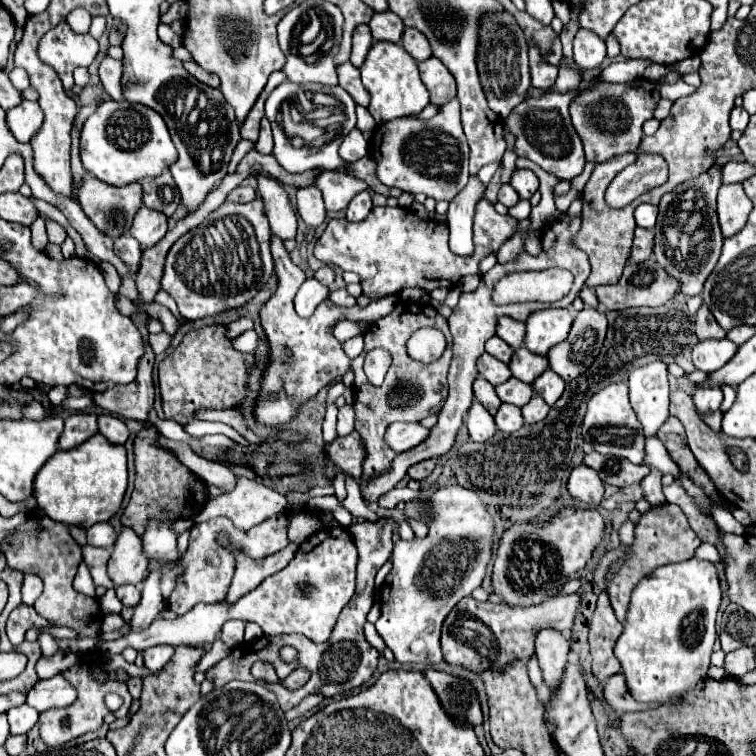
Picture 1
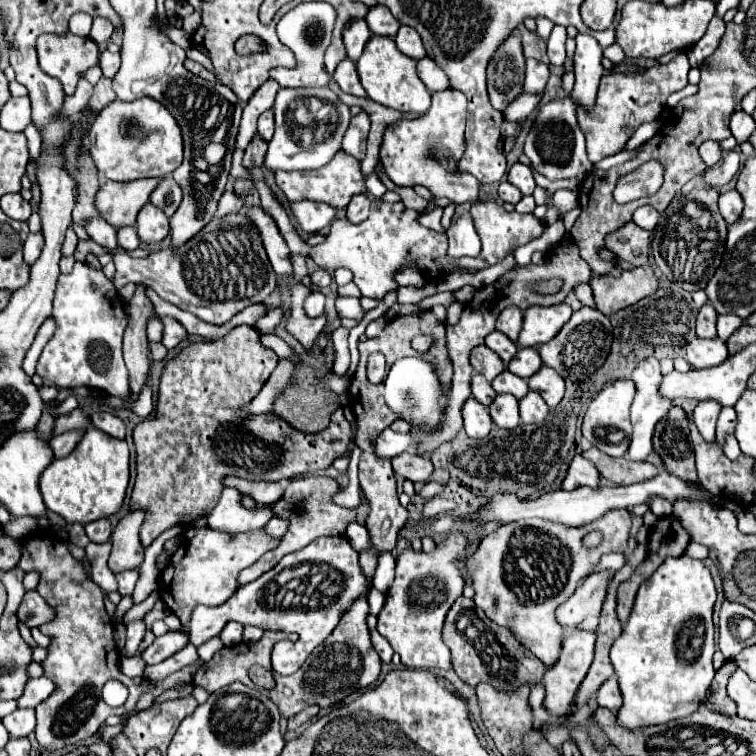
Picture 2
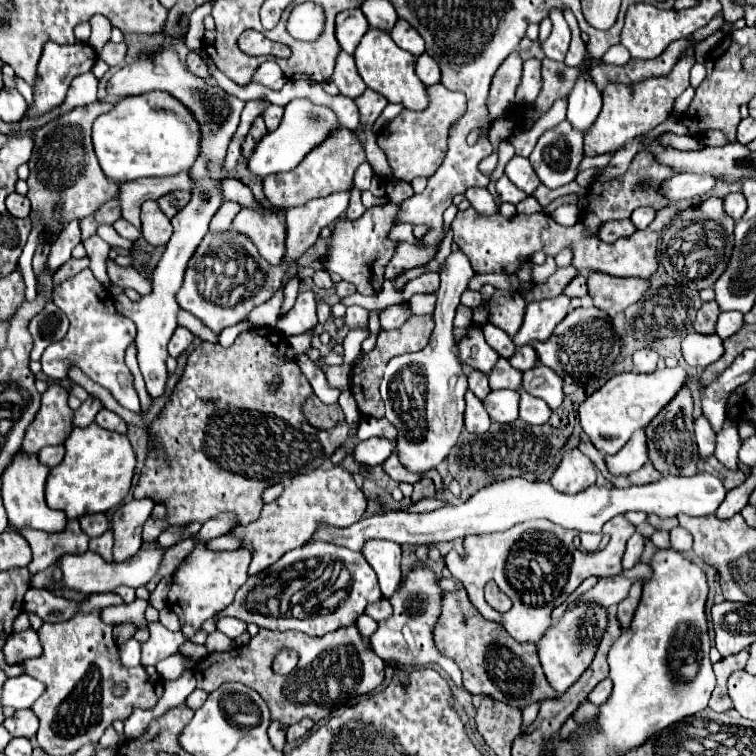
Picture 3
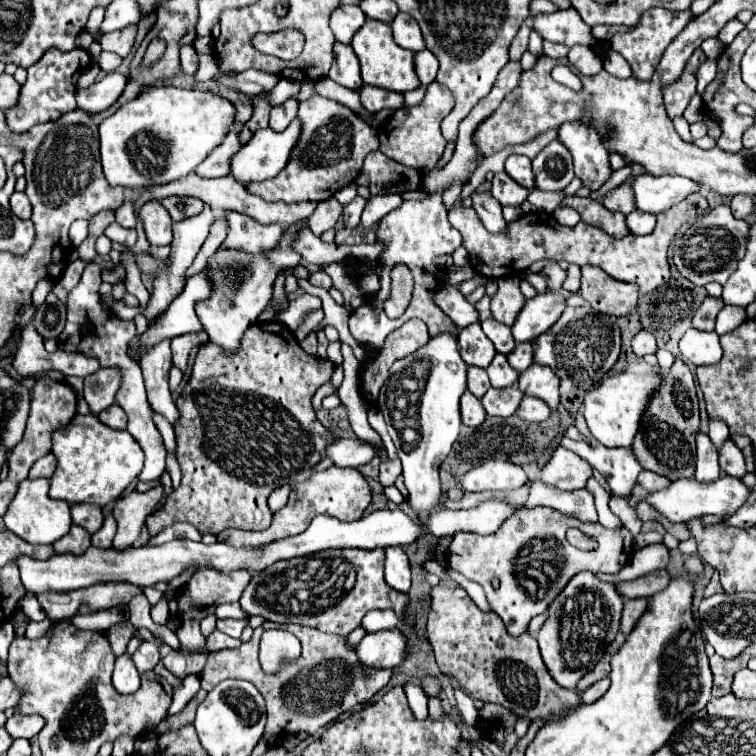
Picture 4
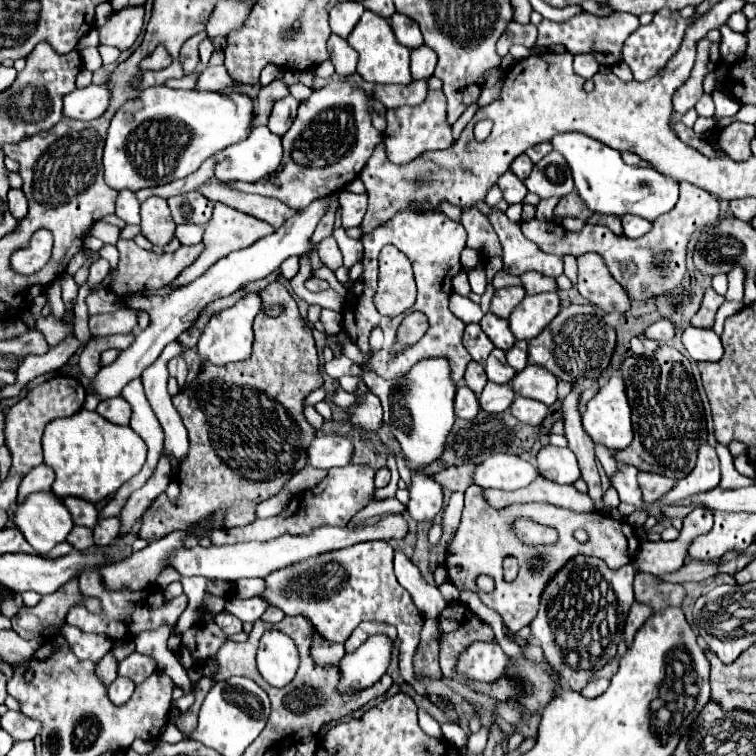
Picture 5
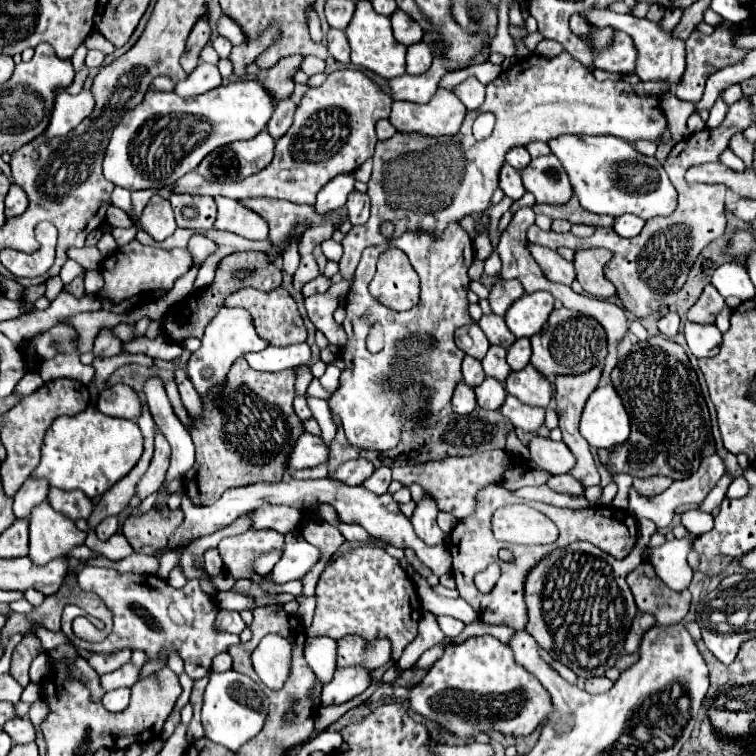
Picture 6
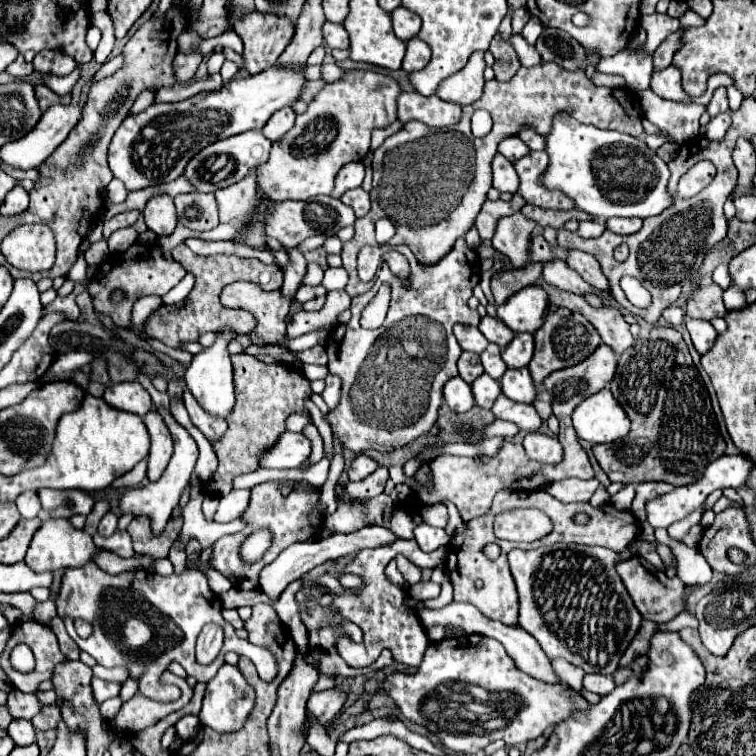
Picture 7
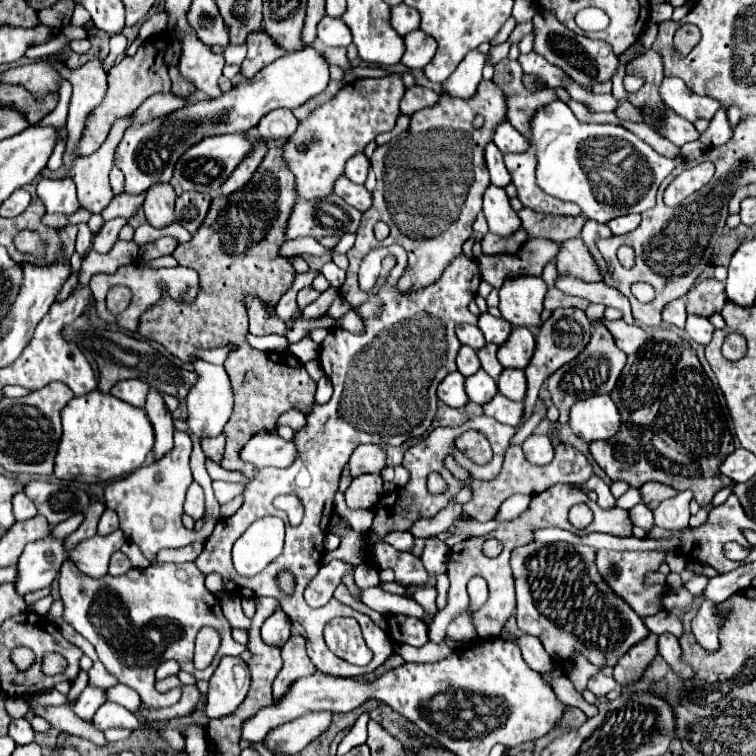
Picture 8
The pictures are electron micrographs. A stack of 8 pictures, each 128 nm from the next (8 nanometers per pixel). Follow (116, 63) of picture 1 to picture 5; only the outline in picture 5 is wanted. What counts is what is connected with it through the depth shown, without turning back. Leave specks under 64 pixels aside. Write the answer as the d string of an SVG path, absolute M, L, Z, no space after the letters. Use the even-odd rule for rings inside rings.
M142 6L114 12L112 18L102 28L98 28L100 44L114 46L118 50L128 50L142 30L142 18L144 18Z

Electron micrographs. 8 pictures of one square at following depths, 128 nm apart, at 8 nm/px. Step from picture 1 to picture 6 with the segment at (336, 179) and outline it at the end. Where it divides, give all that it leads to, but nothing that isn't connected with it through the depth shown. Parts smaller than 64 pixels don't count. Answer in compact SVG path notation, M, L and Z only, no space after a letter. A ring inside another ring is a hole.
M352 68L336 70L336 72L328 74L326 80L318 88L312 88L312 90L308 90L302 96L302 100L300 100L300 104L296 108L296 114L294 114L294 124L278 140L276 152L274 152L274 160L264 170L260 170L254 176L248 176L246 180L230 182L230 184L210 182L210 180L202 178L198 172L190 172L190 174L182 176L180 182L174 184L174 192L182 192L182 194L210 194L210 196L226 196L226 198L268 196L268 198L288 200L288 202L294 202L294 204L314 204L316 202L316 194L334 176L344 174L344 172L354 172L356 168L360 168L374 154L374 146L378 142L376 132L374 132L374 126L376 126L378 120L390 116L390 108L392 108L390 96L384 94L360 70L352 70Z

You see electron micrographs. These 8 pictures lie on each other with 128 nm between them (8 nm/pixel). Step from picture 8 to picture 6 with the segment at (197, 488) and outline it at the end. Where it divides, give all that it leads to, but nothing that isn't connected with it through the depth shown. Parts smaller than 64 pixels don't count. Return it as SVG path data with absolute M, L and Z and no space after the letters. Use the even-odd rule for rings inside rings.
M172 550L172 552L168 552L168 554L162 556L162 560L160 560L160 570L158 570L158 576L160 576L162 580L166 580L168 574L170 574L170 570L178 564L180 554L182 554L182 550Z

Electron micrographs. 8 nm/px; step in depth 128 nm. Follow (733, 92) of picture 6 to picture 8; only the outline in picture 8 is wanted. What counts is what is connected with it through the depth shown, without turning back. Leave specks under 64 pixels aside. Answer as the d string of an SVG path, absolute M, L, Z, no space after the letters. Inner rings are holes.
M664 78L660 86L660 98L682 118L696 122L698 118L712 120L712 116L722 108L718 100L708 96L696 96L680 78Z

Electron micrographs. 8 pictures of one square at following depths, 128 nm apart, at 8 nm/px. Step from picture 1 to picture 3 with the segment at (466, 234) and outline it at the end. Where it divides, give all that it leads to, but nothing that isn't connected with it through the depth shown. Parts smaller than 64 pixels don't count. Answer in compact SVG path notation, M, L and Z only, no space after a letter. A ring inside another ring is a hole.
M454 250L440 266L442 284L436 292L436 326L428 346L420 352L392 358L380 384L380 394L386 404L386 418L398 428L396 442L400 460L410 472L422 474L436 468L448 456L464 428L464 394L468 390L468 382L464 366L456 356L452 320L456 306L460 304L460 294L466 290L472 276L474 270L470 268L466 254L462 250Z

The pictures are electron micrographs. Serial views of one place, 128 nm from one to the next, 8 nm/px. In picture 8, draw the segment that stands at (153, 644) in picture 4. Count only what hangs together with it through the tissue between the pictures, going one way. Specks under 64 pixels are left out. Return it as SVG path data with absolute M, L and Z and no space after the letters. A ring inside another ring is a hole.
M86 686L86 690L80 694L80 698L72 704L74 714L78 714L82 720L92 720L94 712L106 702L106 690L96 686Z

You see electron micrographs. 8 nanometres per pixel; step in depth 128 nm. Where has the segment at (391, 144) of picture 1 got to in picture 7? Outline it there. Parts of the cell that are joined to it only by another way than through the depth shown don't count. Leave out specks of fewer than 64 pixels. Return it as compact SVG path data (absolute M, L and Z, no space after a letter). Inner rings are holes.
M406 92L398 96L398 120L402 124L420 120L432 128L448 128L462 116L462 106L456 102L440 100L438 96L424 98L418 92ZM550 260L550 262L544 262L542 264L542 278L560 288L560 290L566 290L566 292L576 292L576 294L584 294L586 290L596 294L596 296L602 296L604 292L598 292L594 290L592 286L588 286L566 262L562 260Z

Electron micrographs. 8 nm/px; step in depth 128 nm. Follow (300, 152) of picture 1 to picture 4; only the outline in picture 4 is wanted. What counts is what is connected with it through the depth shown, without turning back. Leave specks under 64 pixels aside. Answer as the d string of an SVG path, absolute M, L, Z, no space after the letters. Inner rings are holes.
M296 118L284 132L274 132L272 128L260 130L260 140L250 140L234 154L232 176L242 184L274 178L288 164L288 156L296 140L300 140L300 128L302 124Z

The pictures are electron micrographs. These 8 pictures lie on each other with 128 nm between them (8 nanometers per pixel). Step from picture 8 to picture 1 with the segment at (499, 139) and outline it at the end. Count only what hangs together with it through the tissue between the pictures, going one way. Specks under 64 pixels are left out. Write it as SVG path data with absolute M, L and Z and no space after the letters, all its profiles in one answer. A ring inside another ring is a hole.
M514 170L510 186L518 192L520 198L532 198L532 194L538 190L538 176L532 170Z

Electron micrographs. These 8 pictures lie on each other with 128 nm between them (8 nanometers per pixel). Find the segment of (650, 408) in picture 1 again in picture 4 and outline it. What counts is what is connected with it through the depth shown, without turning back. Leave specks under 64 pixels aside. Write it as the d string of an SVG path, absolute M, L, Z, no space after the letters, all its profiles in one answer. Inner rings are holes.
M642 330L642 332L638 332L634 338L632 338L632 350L634 350L634 354L638 356L638 358L642 358L642 356L646 356L646 354L656 354L656 340L654 340L654 336L650 334L650 332L646 332L646 330ZM566 436L562 438L560 445L590 462L590 466L604 476L604 480L608 482L608 486L616 496L628 496L632 492L642 467L630 446L604 448L598 444L590 448L586 442L574 441Z

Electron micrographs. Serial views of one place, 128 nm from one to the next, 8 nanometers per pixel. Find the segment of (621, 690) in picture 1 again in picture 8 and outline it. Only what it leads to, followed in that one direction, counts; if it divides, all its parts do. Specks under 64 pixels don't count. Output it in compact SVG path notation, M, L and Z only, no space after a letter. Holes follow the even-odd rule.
M606 670L596 672L596 676L592 676L592 678L588 680L588 690L594 692L596 696L606 696L606 694L608 694L610 690L614 690L614 688L616 688L616 680L614 680L612 674L606 672Z

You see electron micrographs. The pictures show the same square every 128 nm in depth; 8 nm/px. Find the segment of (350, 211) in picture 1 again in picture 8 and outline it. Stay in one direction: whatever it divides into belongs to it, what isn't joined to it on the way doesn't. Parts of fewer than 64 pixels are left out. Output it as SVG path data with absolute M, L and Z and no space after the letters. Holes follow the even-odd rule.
M340 176L340 178L336 180L334 192L336 192L340 198L344 198L350 206L354 206L356 210L360 210L360 212L366 212L366 210L372 206L372 202L370 202L370 196L372 196L372 194L370 194L364 186L352 184L346 176Z

